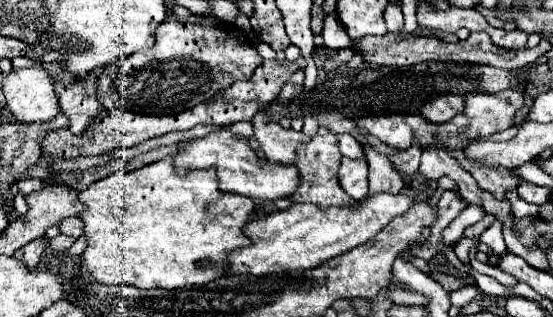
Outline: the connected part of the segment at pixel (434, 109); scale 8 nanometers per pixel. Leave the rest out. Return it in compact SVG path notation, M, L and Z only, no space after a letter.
M444 93L432 97L420 107L422 115L432 123L446 123L464 107L464 97L458 93Z

